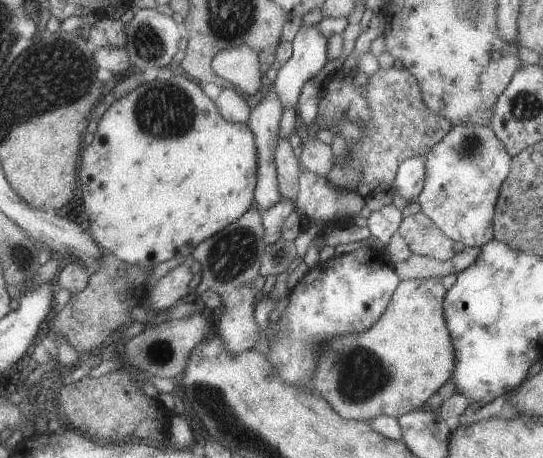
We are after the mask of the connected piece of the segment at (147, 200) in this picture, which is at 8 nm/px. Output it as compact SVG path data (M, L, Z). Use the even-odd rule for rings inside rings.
M167 73L154 81L142 81L98 117L93 141L81 147L77 184L89 222L87 233L101 252L147 268L176 255L188 259L201 241L251 208L258 161L253 135L247 125L221 117L213 101L191 79Z

